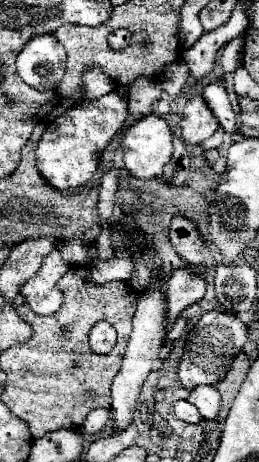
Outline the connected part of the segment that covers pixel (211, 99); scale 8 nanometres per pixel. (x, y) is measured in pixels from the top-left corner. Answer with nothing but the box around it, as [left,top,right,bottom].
[202,82,236,136]

